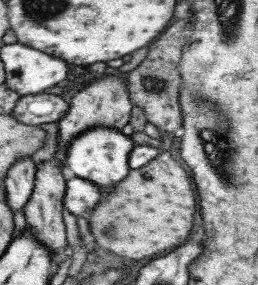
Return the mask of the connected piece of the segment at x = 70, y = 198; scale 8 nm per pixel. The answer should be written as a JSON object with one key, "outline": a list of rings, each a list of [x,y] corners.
{"outline":[[[76,176],[65,182],[63,208],[70,211],[75,219],[98,203],[96,199],[100,199],[100,189],[96,189],[96,184]]]}

